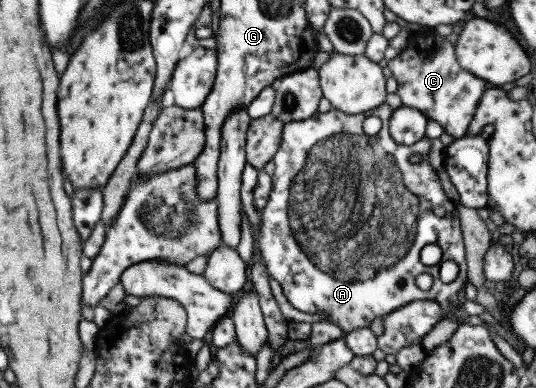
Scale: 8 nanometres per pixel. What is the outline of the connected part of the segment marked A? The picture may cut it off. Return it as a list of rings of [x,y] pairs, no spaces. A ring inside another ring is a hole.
[[[383,103],[383,105],[377,107],[375,110],[370,110],[369,112],[358,115],[347,115],[332,108],[330,111],[327,111],[327,113],[317,111],[313,116],[305,118],[304,120],[290,121],[284,124],[281,143],[279,144],[277,153],[272,159],[273,165],[275,165],[275,171],[273,171],[272,176],[272,190],[270,191],[267,205],[261,210],[261,235],[257,244],[261,251],[260,255],[262,260],[265,262],[268,276],[279,282],[285,297],[293,308],[303,313],[308,313],[309,315],[325,312],[325,314],[329,314],[327,320],[336,323],[341,329],[344,329],[346,333],[359,328],[369,328],[373,319],[377,319],[378,317],[385,318],[387,314],[415,300],[433,299],[441,306],[445,318],[455,319],[461,315],[461,305],[463,303],[462,291],[469,282],[466,251],[464,249],[464,239],[460,226],[460,213],[457,203],[447,198],[447,195],[443,192],[437,171],[428,163],[431,140],[425,136],[413,145],[401,145],[397,143],[389,133],[389,120],[393,111],[394,110],[389,107],[387,103]],[[371,116],[379,117],[382,121],[382,127],[375,135],[368,135],[363,132],[363,121],[365,121],[366,117]],[[411,155],[422,155],[423,160],[419,163],[411,164],[409,161]],[[429,244],[437,244],[441,247],[441,262],[455,261],[455,263],[457,263],[459,272],[456,279],[452,282],[443,283],[443,281],[441,281],[439,278],[440,264],[425,265],[420,260],[421,249]],[[425,272],[433,277],[433,284],[427,291],[420,289],[415,282],[417,275],[421,275],[421,273]]]

